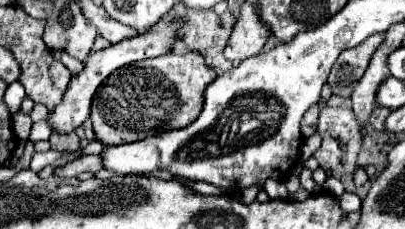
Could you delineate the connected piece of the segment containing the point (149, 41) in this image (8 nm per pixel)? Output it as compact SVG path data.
M161 20L151 32L147 34L139 34L131 40L123 40L119 44L111 44L107 46L105 50L99 50L99 52L93 52L89 54L89 58L85 60L83 64L83 70L79 74L75 74L69 82L69 88L63 96L63 100L49 112L47 116L47 122L49 122L49 128L51 132L57 132L57 134L71 134L73 130L77 130L87 118L89 118L89 106L91 106L91 100L93 100L93 94L97 90L97 86L117 68L121 66L127 66L131 62L139 62L139 60L147 60L147 58L155 58L155 56L163 56L169 52L169 46L171 42L175 40L175 32L177 32L177 26L179 22L177 20Z

